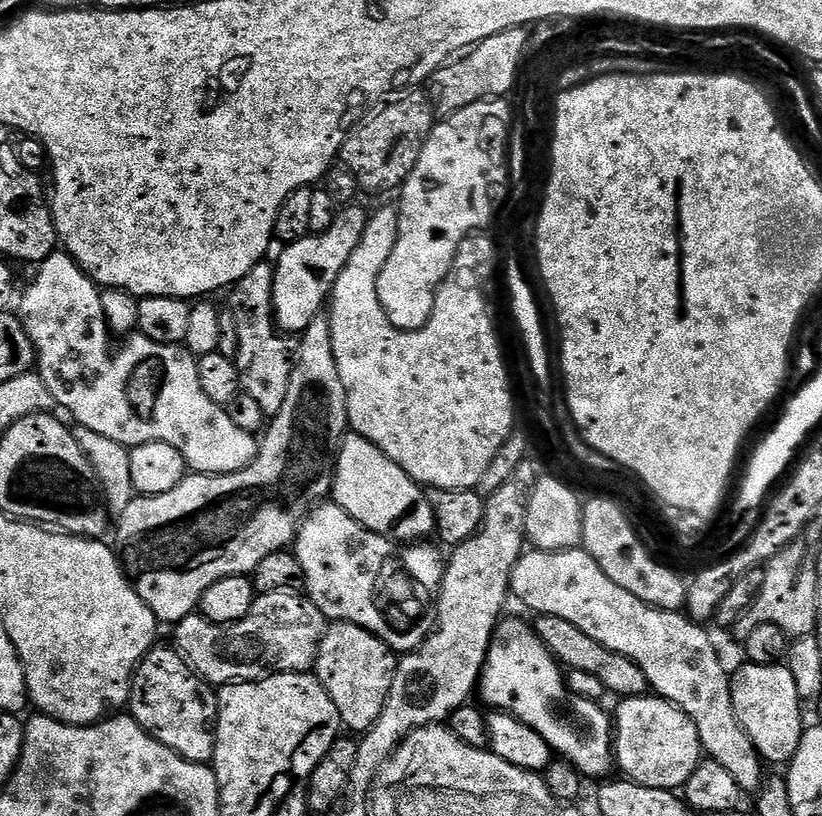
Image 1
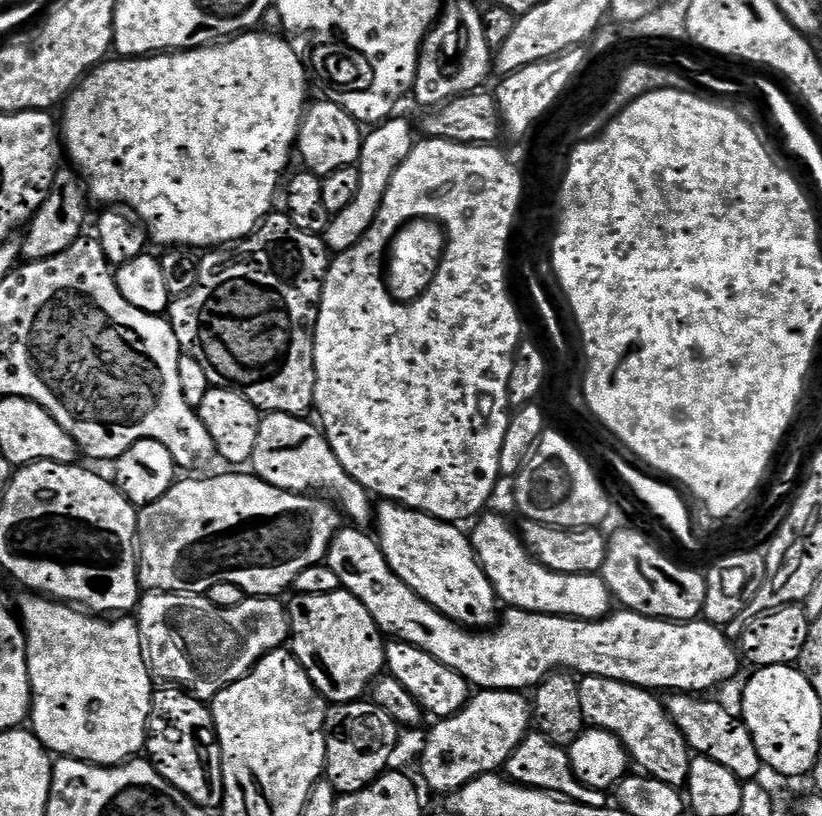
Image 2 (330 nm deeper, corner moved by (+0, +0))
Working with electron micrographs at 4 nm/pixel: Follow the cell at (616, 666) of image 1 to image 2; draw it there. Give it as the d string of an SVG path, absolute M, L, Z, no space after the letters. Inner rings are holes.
M580 676L582 714L591 727L614 734L627 750L631 763L641 773L666 782L666 786L683 789L688 782L694 756L678 726L668 717L664 701L655 691L626 682L597 676Z

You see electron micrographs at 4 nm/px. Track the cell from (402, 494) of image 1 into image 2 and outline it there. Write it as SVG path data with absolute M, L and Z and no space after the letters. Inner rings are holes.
M380 502L374 508L374 532L378 537L378 543L388 565L430 606L434 606L446 618L453 620L455 624L462 624L465 628L473 630L488 630L497 623L498 597L490 578L480 565L480 559L476 557L476 551L472 548L471 539L460 533L461 529L454 524L448 524L445 520L439 520L428 516L425 512L416 512L412 508L404 508L400 504Z

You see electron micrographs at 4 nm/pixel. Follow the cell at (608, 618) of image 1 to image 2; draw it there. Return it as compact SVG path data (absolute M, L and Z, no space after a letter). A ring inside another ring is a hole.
M481 515L471 525L473 528L472 532L470 531L470 539L486 578L490 578L497 597L503 603L505 600L508 608L577 618L596 618L605 611L603 610L604 599L609 599L610 593L599 575L558 574L542 566L540 561L531 556L528 549L524 547L524 541L521 540L519 531L513 525L511 528L502 517L488 515Z

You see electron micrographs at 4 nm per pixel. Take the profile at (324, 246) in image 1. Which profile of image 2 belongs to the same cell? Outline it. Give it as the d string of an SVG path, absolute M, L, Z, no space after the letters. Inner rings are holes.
M389 118L381 120L371 130L364 132L362 150L358 154L358 162L354 167L358 174L362 174L361 186L358 186L358 194L338 214L332 216L331 222L326 226L322 234L324 244L329 253L339 254L350 250L370 230L374 218L378 218L378 210L382 206L382 198L386 198L386 189L390 186L394 173L406 158L410 158L410 150L416 145L418 132L412 129L408 120L396 120Z

